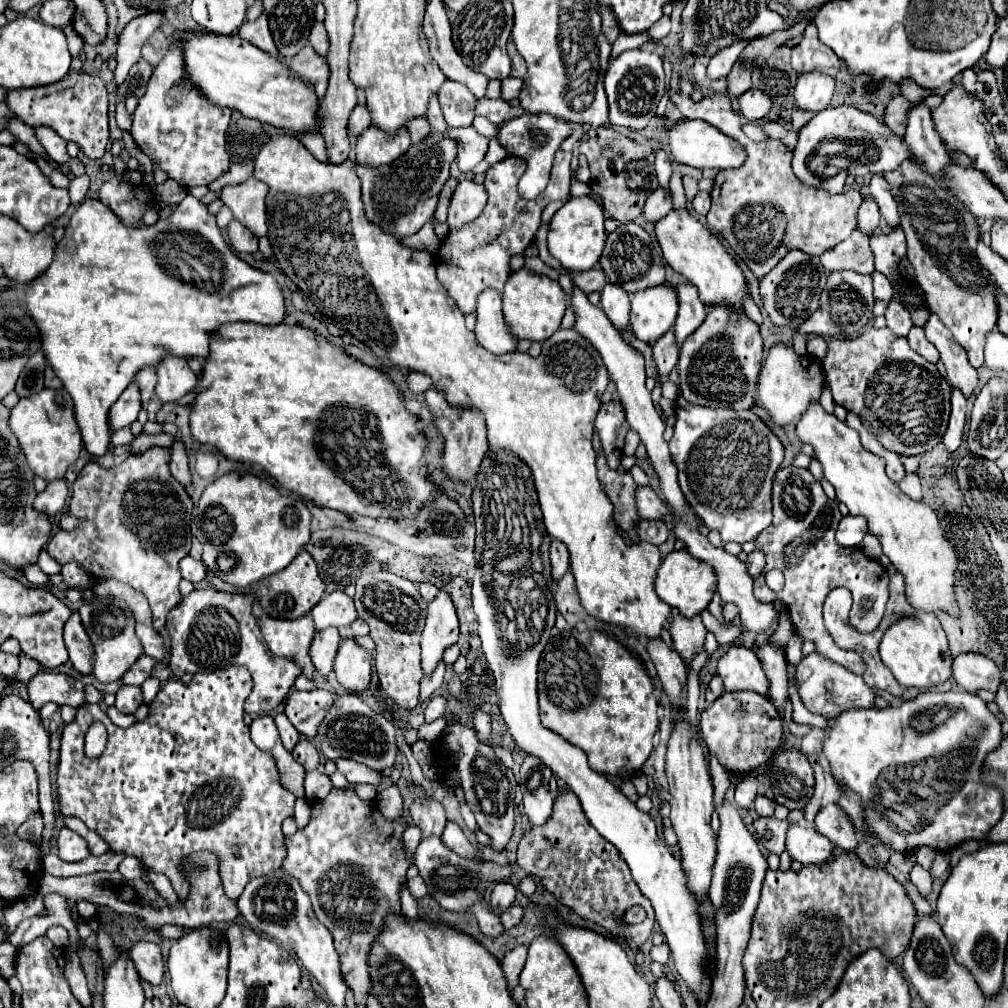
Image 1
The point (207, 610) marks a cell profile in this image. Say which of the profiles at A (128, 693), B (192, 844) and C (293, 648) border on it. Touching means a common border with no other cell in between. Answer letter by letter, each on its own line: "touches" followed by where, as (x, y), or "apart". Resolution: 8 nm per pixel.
A: apart
B: touches (231, 666)
C: touches (276, 654)

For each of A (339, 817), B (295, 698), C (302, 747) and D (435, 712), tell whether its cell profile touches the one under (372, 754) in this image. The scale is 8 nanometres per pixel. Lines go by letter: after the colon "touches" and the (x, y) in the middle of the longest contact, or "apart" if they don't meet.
A: apart
B: touches (324, 716)
C: touches (318, 746)
D: apart

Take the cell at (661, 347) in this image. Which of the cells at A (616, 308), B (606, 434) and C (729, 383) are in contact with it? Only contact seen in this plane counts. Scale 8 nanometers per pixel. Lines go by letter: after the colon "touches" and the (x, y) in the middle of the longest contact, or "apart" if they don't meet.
A: apart
B: apart
C: touches (678, 356)

